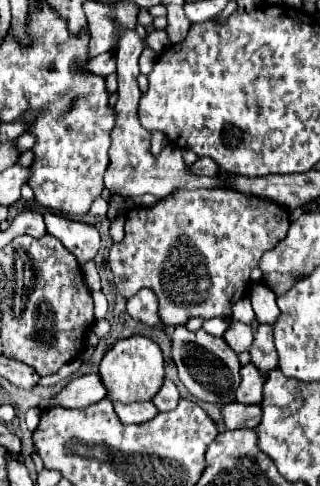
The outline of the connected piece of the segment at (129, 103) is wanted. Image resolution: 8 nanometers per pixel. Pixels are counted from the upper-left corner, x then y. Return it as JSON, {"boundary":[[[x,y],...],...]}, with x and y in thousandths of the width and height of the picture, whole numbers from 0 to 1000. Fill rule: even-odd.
{"boundary":[[[359,49],[359,70],[366,70],[366,160],[372,160],[372,206],[359,214],[366,230],[366,255],[347,267],[347,305],[341,305],[341,346],[328,358],[328,387],[347,399],[372,399],[384,407],[434,403],[434,399],[478,399],[491,407],[528,403],[541,387],[672,387],[697,383],[684,366],[647,366],[647,362],[609,362],[584,350],[566,309],[541,296],[516,300],[497,321],[478,321],[466,313],[466,288],[472,272],[459,272],[434,255],[428,239],[428,218],[434,218],[434,177],[428,177],[428,156],[434,156],[434,111],[447,107],[447,82],[422,62],[384,58]]]}

